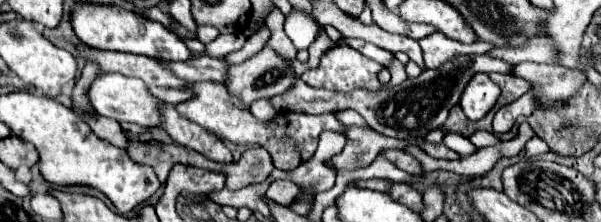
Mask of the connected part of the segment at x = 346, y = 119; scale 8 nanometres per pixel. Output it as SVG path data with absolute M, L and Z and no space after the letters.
M352 109L340 111L340 115L336 115L336 117L340 117L340 121L342 121L346 127L352 127L352 125L356 125L356 127L368 127L368 123L364 123L364 119L362 119L356 111L352 111Z

